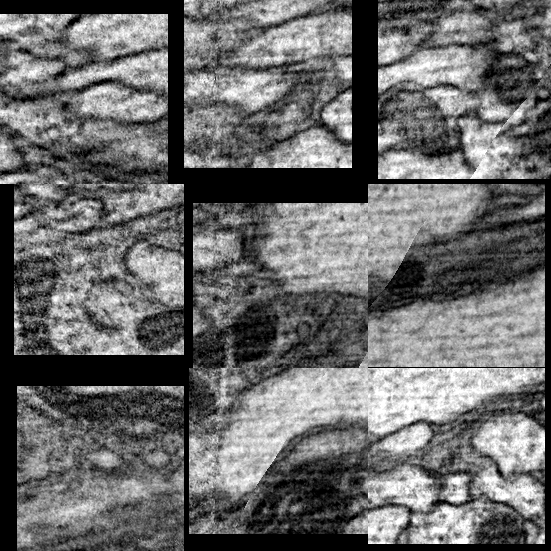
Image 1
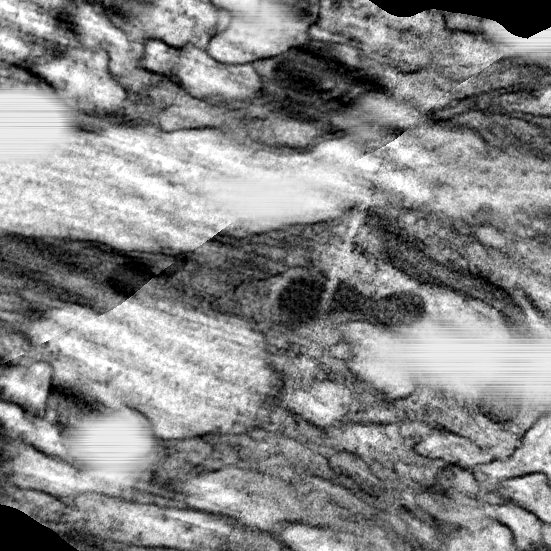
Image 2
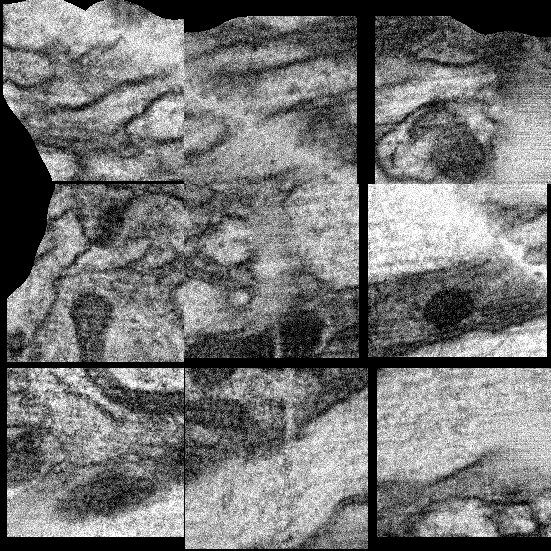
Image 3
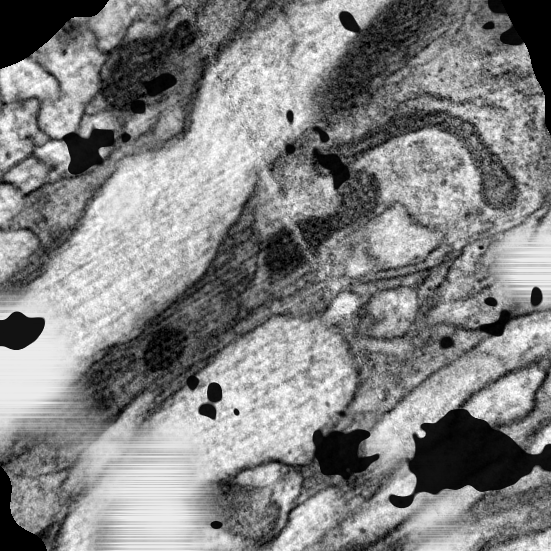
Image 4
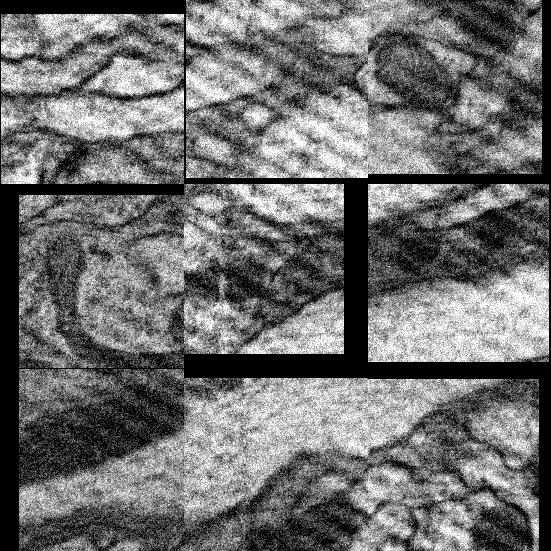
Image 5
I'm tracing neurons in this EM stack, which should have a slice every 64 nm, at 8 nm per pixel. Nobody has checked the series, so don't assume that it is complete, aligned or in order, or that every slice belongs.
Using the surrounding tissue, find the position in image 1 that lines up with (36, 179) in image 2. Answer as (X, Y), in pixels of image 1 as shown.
(526, 338)

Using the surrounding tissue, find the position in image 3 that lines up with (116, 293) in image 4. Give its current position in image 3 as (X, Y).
(483, 374)

